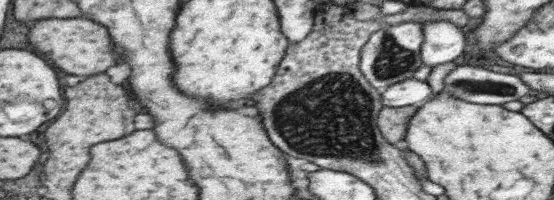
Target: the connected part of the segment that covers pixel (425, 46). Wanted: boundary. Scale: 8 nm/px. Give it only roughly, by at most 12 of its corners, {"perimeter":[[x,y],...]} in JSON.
{"perimeter":[[422,21],[421,61],[452,62],[466,46],[453,22]]}

